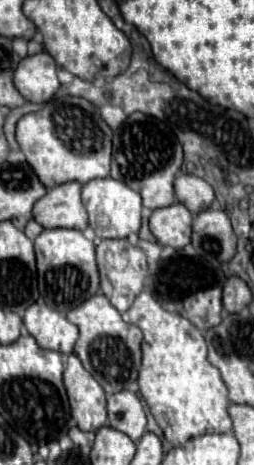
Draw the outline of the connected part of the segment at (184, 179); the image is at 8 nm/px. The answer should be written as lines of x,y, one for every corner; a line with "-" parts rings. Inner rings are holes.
181,173
175,179
175,197
179,203
183,203
193,215
197,215
199,211
211,207
215,195
213,195
213,187
191,173

